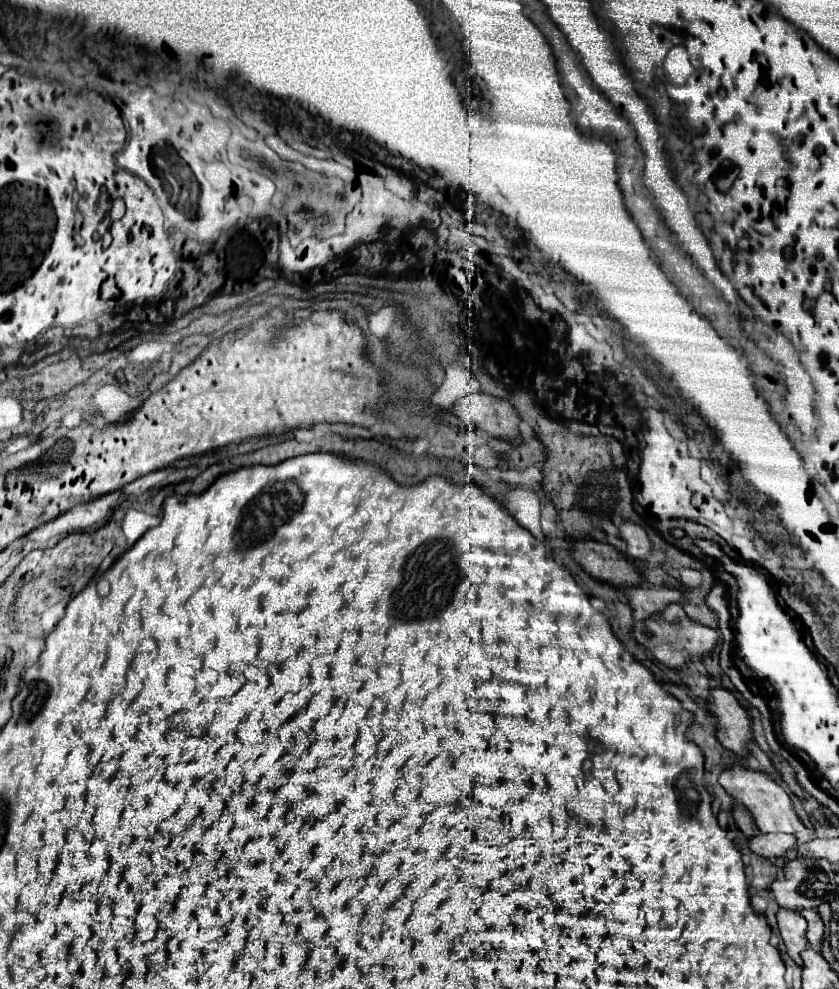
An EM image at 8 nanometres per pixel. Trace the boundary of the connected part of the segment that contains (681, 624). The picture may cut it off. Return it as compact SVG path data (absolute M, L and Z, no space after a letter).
M672 603L666 609L658 611L656 615L644 619L644 621L636 621L632 625L632 637L644 645L660 663L664 663L666 667L678 669L682 667L688 659L704 659L712 647L716 647L718 643L718 631L704 627L700 623L694 623L686 617L686 613L682 611L680 605Z

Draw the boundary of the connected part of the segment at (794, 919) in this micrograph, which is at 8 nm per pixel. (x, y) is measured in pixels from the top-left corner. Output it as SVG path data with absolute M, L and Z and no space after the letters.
M780 909L776 913L778 929L786 945L786 953L794 959L794 963L802 965L800 951L806 949L806 919L802 919L800 913L794 913L790 909Z

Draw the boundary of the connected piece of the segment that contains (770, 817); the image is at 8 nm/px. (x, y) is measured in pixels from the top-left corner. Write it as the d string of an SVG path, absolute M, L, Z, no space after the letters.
M730 765L720 773L718 783L726 789L728 795L732 795L736 801L740 801L752 813L752 817L762 833L774 833L774 831L796 833L798 829L804 829L802 821L798 819L798 815L792 809L792 801L790 801L788 793L762 771L752 771L752 769L740 767L740 765Z

